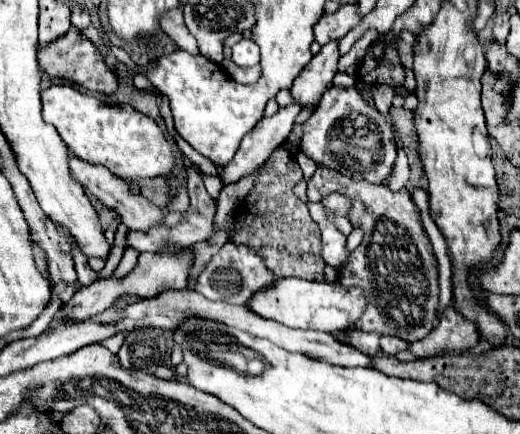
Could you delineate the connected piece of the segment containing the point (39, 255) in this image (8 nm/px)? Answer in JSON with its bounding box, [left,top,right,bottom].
[32,243,50,279]

